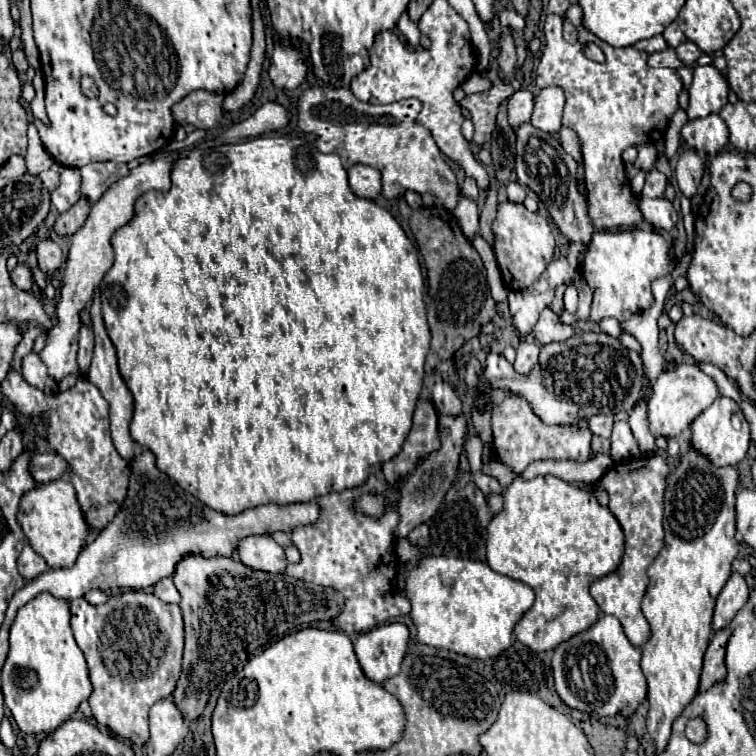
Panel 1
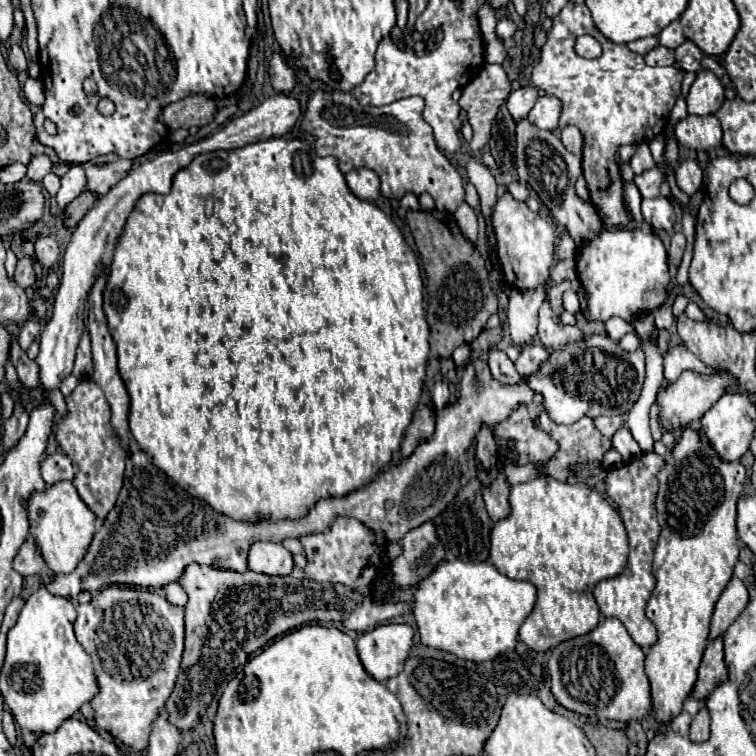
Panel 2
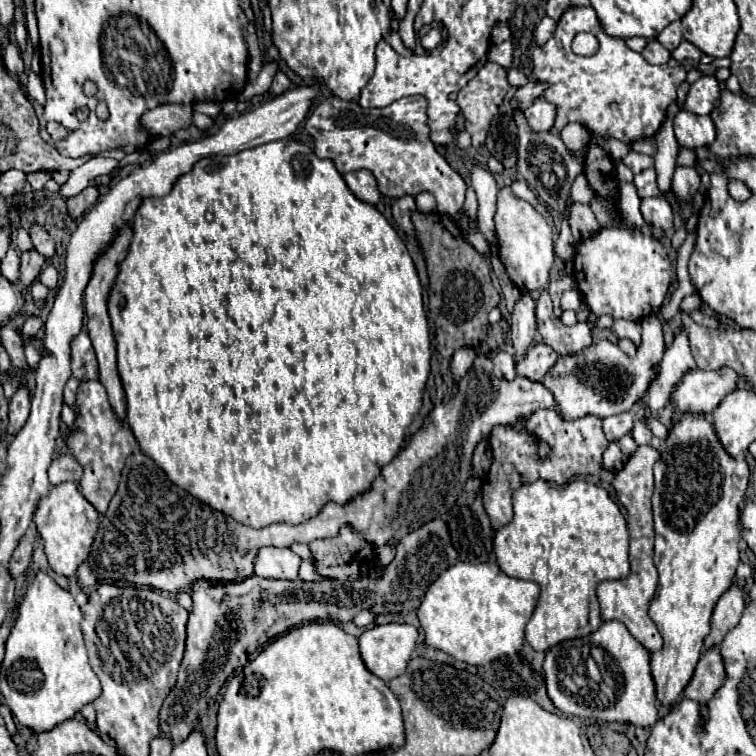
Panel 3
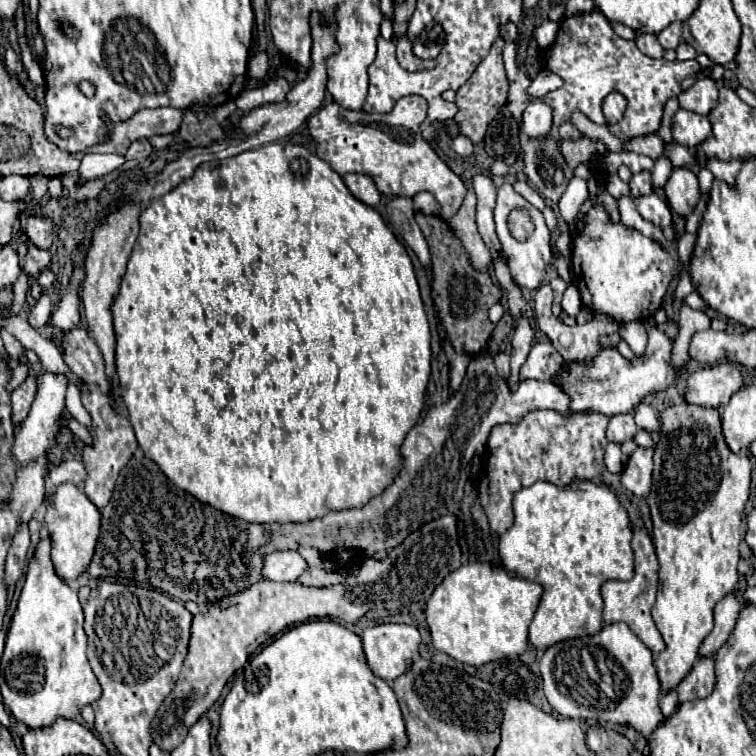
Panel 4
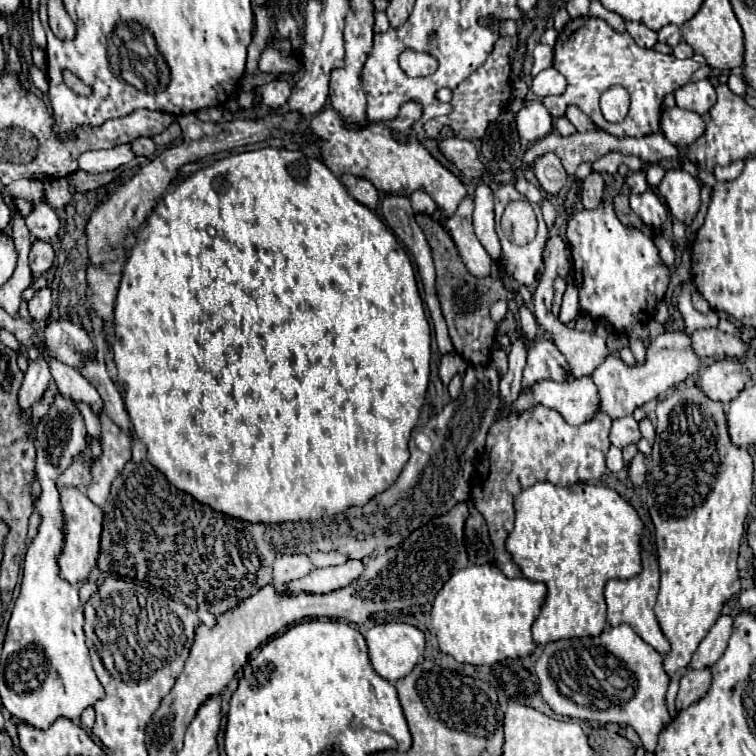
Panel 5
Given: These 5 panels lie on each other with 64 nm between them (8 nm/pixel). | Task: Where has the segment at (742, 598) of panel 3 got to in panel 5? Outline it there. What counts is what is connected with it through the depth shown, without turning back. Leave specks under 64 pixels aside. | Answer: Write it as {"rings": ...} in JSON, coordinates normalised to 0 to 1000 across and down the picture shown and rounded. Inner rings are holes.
{"rings":[[[960,796],[955,802],[952,817],[947,820],[947,825],[939,831],[934,844],[921,857],[921,862],[915,868],[915,876],[913,876],[913,884],[934,884],[934,881],[942,881],[952,870],[952,865],[958,862],[958,857],[963,852],[963,844],[968,839],[971,817],[968,817],[966,810],[968,810],[966,796]]]}

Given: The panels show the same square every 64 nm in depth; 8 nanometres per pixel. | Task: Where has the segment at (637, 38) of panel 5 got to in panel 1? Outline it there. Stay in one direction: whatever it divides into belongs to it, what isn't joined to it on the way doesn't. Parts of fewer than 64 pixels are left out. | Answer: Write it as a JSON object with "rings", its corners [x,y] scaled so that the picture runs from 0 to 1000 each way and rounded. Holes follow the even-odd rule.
{"rings":[[[884,63],[878,69],[860,71],[857,85],[862,85],[862,87],[884,87],[884,90],[902,90],[905,87],[905,82],[894,74],[894,69],[889,63]]]}

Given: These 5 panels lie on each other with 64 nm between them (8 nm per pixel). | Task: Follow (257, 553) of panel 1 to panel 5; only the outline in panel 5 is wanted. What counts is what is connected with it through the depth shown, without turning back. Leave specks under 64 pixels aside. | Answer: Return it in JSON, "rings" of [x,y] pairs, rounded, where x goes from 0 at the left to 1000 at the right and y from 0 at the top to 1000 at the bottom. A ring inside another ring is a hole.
{"rings":[[[373,733],[360,743],[360,767],[365,772],[381,772],[413,754],[413,743],[405,733]]]}

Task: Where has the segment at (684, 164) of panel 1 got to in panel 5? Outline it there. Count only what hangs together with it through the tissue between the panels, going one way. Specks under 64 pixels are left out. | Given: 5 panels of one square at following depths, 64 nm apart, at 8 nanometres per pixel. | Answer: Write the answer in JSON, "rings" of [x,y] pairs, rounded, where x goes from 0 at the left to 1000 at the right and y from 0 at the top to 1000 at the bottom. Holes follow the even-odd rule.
{"rings":[[[889,222],[881,228],[870,251],[878,259],[889,286],[905,296],[913,296],[926,275],[923,238],[902,222]]]}

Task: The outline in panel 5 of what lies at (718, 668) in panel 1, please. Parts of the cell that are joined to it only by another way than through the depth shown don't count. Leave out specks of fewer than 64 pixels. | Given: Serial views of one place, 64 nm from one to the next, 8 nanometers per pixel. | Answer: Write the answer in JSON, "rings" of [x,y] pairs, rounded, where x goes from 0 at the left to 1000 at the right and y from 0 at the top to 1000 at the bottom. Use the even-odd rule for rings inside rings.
{"rings":[[[910,884],[899,897],[899,913],[897,913],[897,921],[894,921],[894,937],[907,937],[910,931],[926,926],[937,915],[939,905],[942,905],[939,884],[929,884],[929,886]]]}

